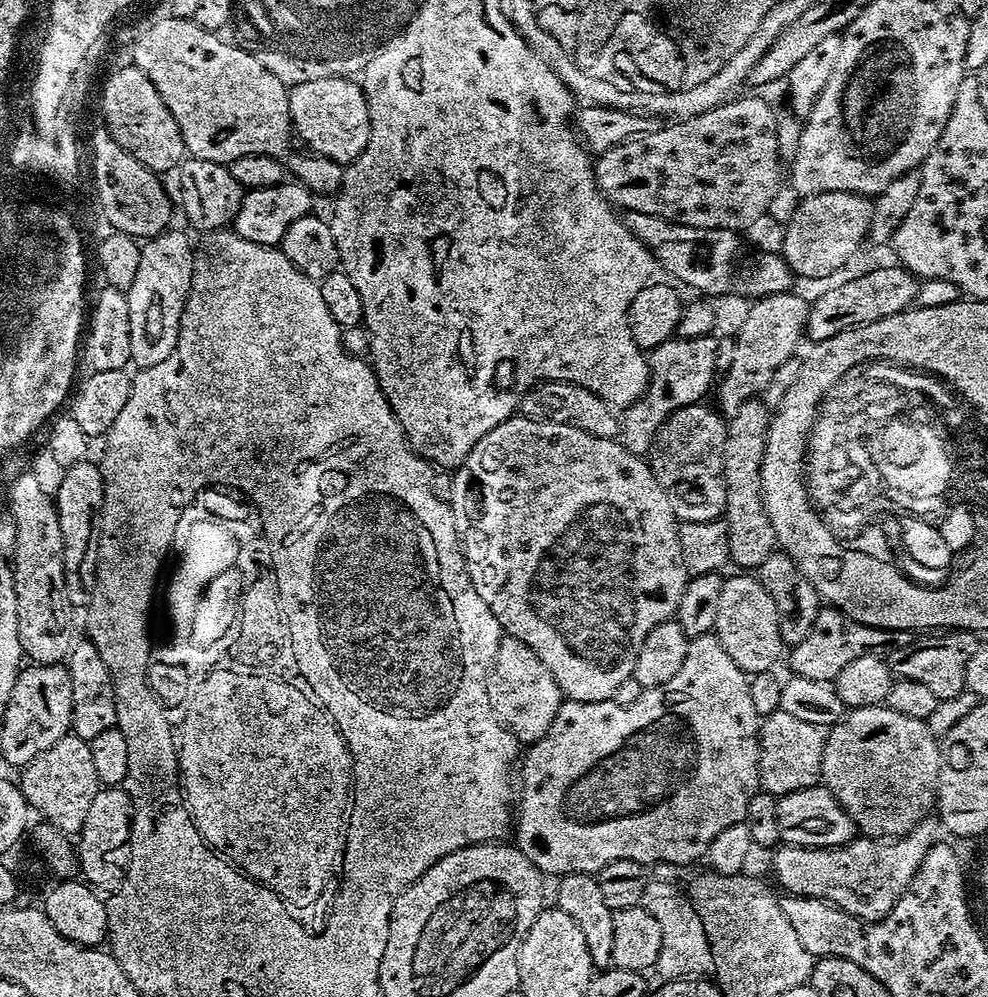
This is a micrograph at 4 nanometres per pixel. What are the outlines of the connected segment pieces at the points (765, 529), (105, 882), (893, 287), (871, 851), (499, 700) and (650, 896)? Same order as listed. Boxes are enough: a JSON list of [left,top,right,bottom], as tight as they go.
[[724,398,777,570],[77,787,136,891],[810,268,921,341],[772,823,941,922],[488,639,566,746],[640,878,716,981]]

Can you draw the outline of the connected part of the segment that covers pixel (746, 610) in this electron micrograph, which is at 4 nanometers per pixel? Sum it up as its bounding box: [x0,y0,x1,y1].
[715,574,784,678]

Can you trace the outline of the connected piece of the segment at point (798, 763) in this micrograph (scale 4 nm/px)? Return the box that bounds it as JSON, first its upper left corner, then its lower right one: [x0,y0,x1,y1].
[760,710,825,797]

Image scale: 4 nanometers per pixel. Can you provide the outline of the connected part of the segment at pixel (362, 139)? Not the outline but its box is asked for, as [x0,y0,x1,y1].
[288,75,372,165]

